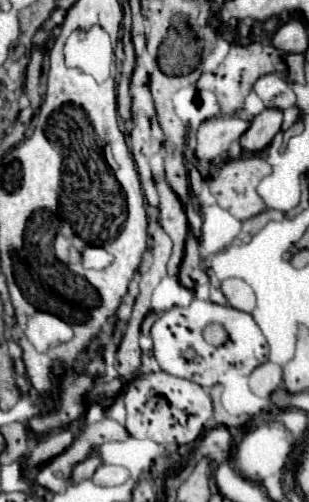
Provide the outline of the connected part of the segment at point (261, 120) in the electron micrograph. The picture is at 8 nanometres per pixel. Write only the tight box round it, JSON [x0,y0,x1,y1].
[241,108,283,152]

